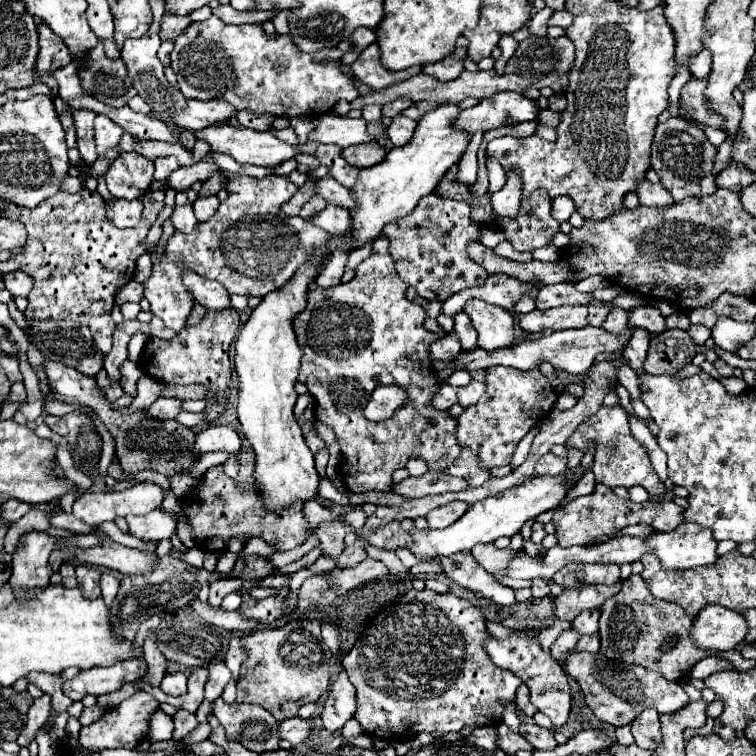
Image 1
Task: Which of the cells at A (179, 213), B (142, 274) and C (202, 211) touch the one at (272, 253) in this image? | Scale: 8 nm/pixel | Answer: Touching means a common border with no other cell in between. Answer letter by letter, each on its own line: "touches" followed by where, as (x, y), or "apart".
A: touches (189, 232)
B: touches (152, 268)
C: touches (212, 215)

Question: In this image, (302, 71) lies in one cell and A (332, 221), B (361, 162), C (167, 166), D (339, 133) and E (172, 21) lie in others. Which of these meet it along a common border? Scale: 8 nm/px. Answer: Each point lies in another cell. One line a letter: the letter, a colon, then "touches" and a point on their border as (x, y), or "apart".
A: apart
B: apart
C: apart
D: touches (323, 114)
E: touches (182, 31)

